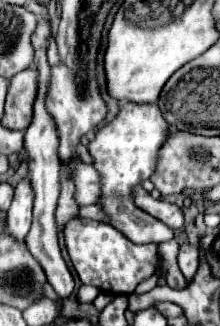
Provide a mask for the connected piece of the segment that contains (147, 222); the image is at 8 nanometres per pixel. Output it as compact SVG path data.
M122 102L118 116L106 126L102 126L96 132L96 138L88 144L88 150L94 158L94 166L96 170L100 170L104 178L102 208L110 216L110 224L136 244L162 244L174 238L172 228L152 218L144 210L138 210L130 200L132 186L148 180L154 174L156 164L158 164L158 152L164 146L164 142L170 138L170 134L172 134L172 128L166 122L158 104Z

